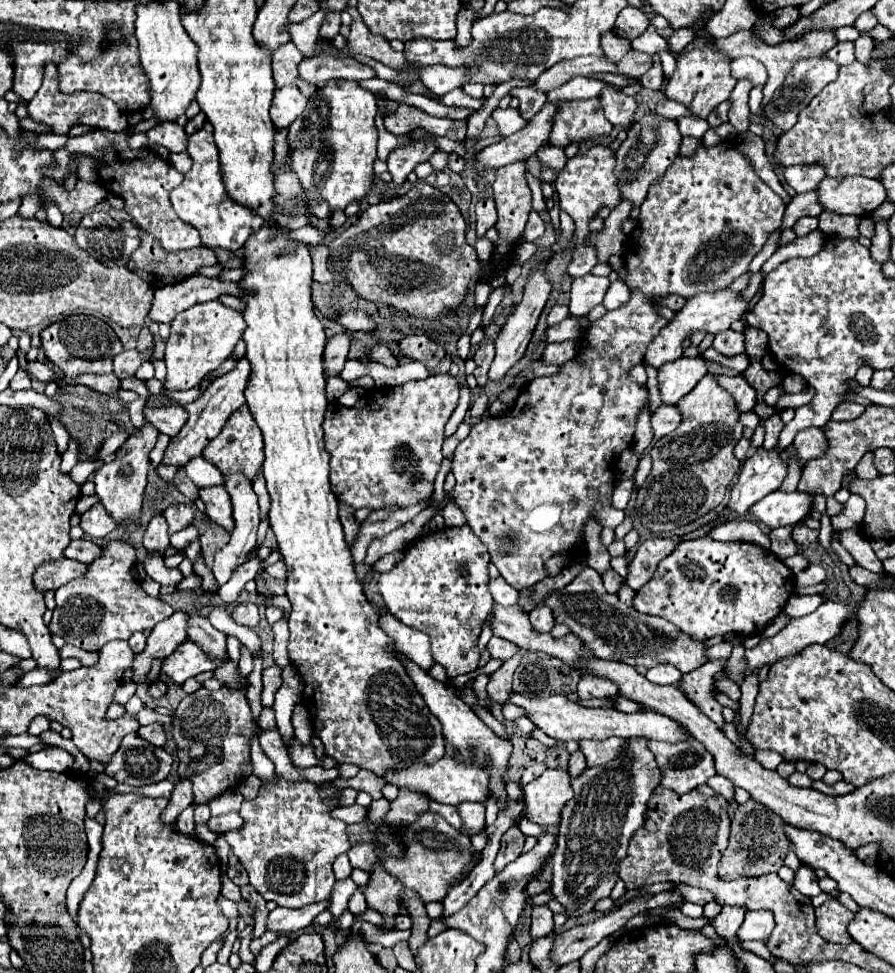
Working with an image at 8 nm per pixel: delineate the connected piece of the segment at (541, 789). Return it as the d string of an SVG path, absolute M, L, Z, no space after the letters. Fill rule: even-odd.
M547 769L525 787L525 817L537 825L557 825L561 811L571 797L569 773Z

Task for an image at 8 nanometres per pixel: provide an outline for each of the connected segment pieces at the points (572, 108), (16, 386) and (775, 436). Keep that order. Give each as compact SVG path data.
M597 97L587 101L563 101L551 129L551 143L557 147L567 147L593 135L609 133L611 123L605 119Z
M19 369L14 378L11 380L9 387L14 391L31 389L30 375Z
M775 412L765 421L765 441L763 441L765 449L773 449L777 445L782 429L783 421L781 421L780 413Z

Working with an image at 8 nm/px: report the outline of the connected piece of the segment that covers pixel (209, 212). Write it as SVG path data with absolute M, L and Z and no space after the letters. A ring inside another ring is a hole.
M205 121L205 125L189 137L187 153L191 155L193 165L191 171L185 175L183 183L171 191L171 203L175 213L179 215L179 219L191 223L199 231L201 243L215 243L221 247L229 247L231 251L241 249L243 241L247 241L247 237L251 235L251 229L259 229L263 221L259 221L259 217L255 217L251 209L235 205L235 201L231 201L231 197L227 195L219 171L219 149L215 147L209 121Z

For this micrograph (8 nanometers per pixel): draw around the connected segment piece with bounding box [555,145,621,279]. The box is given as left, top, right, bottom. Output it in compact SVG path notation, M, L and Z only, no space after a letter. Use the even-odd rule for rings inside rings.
M593 145L587 153L577 153L575 157L567 159L565 167L559 171L559 177L555 181L555 189L559 193L559 203L565 213L569 213L575 221L575 251L573 259L567 267L569 277L583 277L587 275L599 261L597 261L597 249L589 241L589 221L597 217L601 207L615 209L621 203L621 193L617 187L617 177L613 175L615 169L615 151L611 151L609 145Z

